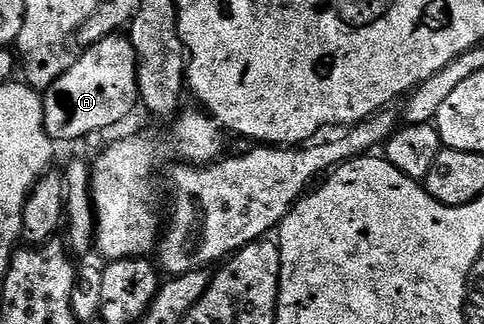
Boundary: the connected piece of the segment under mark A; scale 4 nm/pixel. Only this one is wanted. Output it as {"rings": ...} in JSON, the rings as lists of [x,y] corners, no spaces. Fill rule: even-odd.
{"rings":[[[118,33],[103,37],[95,45],[84,48],[81,56],[74,58],[70,67],[53,85],[43,92],[43,121],[45,131],[55,141],[73,143],[85,139],[96,131],[117,127],[133,110],[138,110],[137,93],[138,60],[133,55],[133,45],[128,34]]]}

